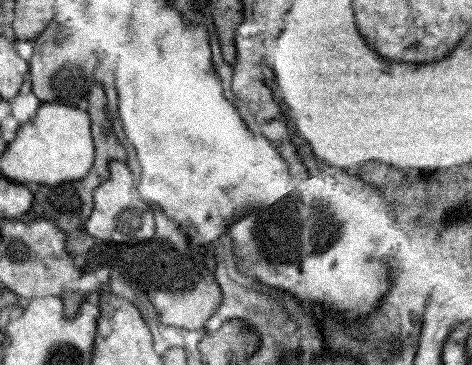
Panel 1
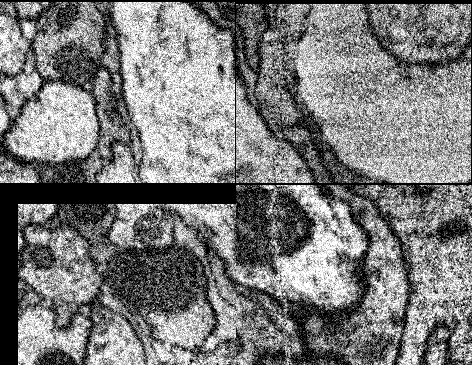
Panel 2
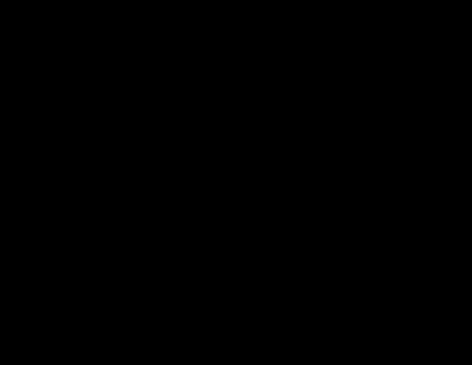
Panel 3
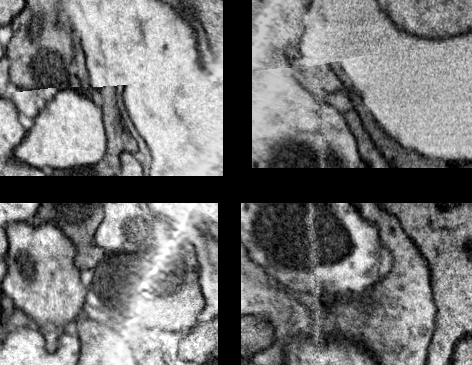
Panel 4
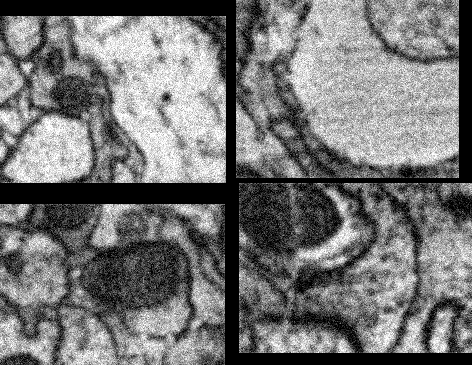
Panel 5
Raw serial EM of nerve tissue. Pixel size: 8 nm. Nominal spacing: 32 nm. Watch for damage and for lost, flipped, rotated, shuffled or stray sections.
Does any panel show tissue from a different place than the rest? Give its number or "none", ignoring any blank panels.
none

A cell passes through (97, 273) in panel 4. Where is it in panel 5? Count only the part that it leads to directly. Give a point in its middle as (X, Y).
(147, 282)

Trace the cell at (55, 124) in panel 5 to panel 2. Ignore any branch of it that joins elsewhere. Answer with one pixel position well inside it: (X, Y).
(61, 123)

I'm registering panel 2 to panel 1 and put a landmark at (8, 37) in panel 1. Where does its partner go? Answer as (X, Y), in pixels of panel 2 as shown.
(11, 16)

